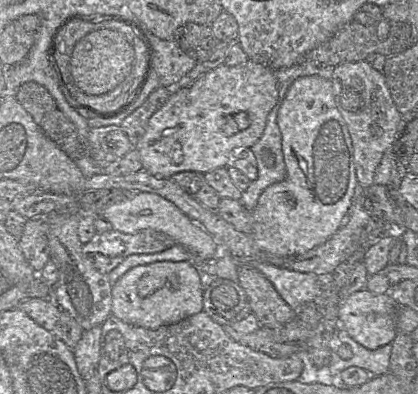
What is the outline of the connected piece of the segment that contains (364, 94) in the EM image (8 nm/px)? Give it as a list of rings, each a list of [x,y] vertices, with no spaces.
[[[366,61],[341,63],[334,67],[332,92],[335,105],[343,117],[353,146],[355,173],[358,185],[368,188],[384,153],[392,149],[401,120],[384,76]]]

